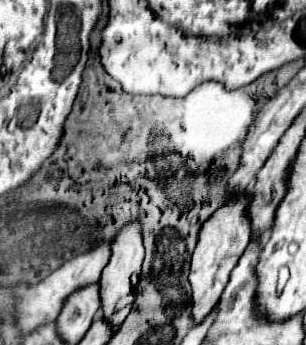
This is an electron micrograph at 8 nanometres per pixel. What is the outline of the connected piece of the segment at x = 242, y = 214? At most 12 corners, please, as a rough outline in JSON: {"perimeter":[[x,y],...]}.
{"perimeter":[[252,193],[220,207],[192,255],[200,323],[250,243]]}

